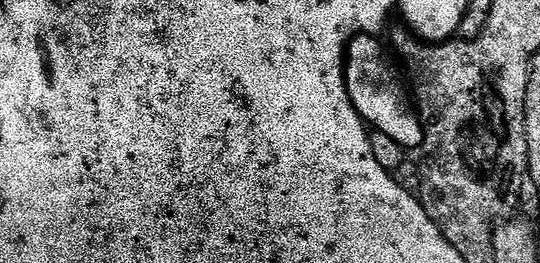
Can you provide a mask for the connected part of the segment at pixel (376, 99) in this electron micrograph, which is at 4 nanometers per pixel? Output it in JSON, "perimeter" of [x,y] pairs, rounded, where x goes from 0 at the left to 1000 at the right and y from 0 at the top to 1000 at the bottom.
{"perimeter":[[[657,137],[641,171],[637,293],[644,354],[683,490],[730,525],[730,540],[737,540],[737,555],[750,570],[776,567],[785,540],[785,487],[757,369],[756,380],[748,369],[748,335],[700,156],[696,137]]]}

